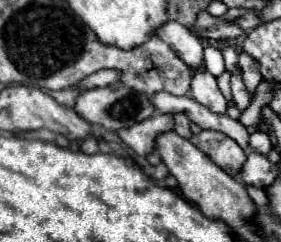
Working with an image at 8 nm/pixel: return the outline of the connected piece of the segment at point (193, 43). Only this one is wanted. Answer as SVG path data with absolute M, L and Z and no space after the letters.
M166 21L154 31L168 47L186 63L186 65L202 65L202 41L194 37L184 25L178 21Z

